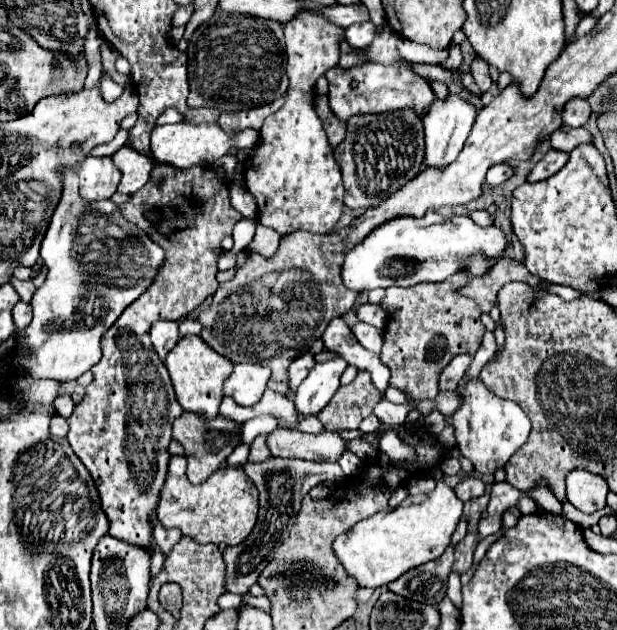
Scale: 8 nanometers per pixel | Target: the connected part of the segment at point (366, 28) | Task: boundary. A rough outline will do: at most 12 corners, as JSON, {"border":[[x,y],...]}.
{"border":[[371,20],[345,30],[345,40],[355,48],[369,46],[377,36]]}

